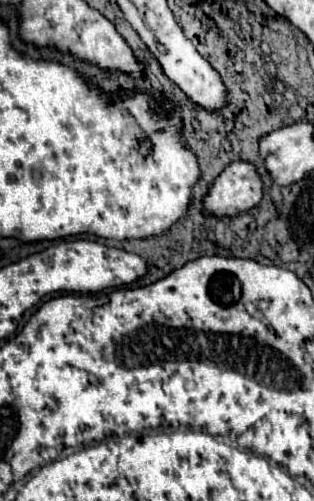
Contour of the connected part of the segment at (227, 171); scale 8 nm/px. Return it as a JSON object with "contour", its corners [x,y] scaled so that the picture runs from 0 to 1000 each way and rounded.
{"contour":[[[748,321],[710,337],[646,393],[646,429],[736,433],[831,401],[831,353],[799,325]]]}

